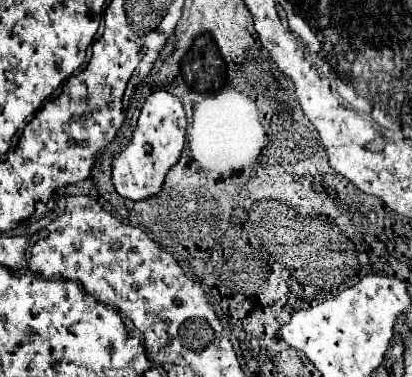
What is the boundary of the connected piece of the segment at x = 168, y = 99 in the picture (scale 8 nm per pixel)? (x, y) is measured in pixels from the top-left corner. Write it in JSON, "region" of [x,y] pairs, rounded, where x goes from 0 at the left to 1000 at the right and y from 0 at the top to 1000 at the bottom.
{"region":[[[403,239],[369,244],[340,292],[320,377],[272,419],[272,488],[282,509],[316,531],[354,531],[364,520],[379,520],[393,499],[403,456],[437,419],[437,403],[447,393],[447,350],[451,308],[442,271]]]}

